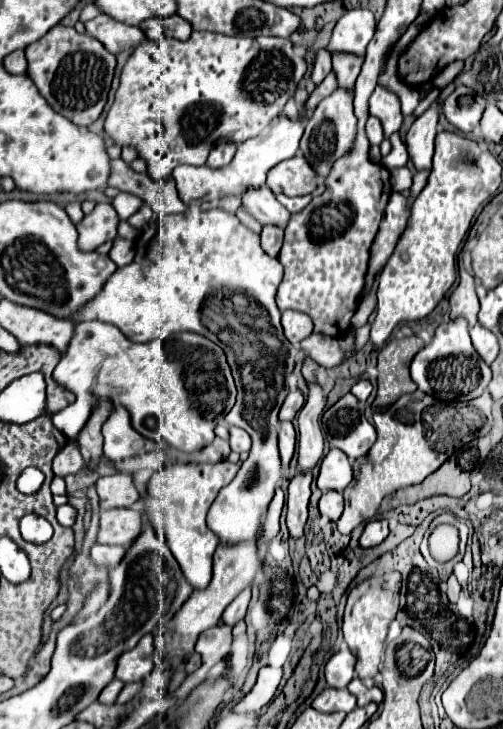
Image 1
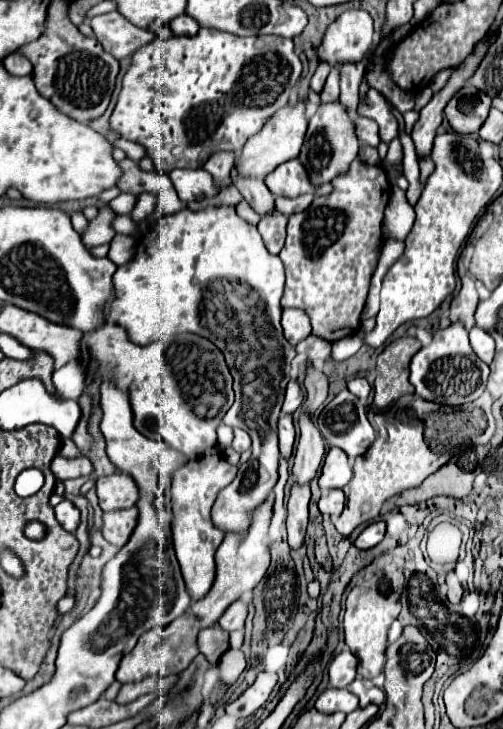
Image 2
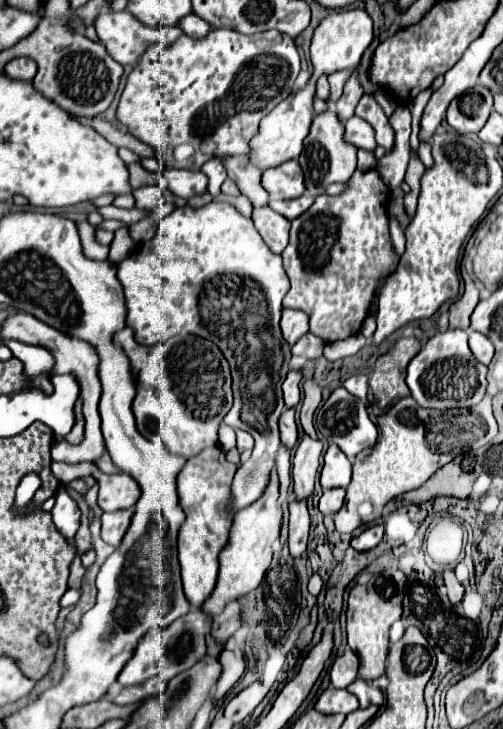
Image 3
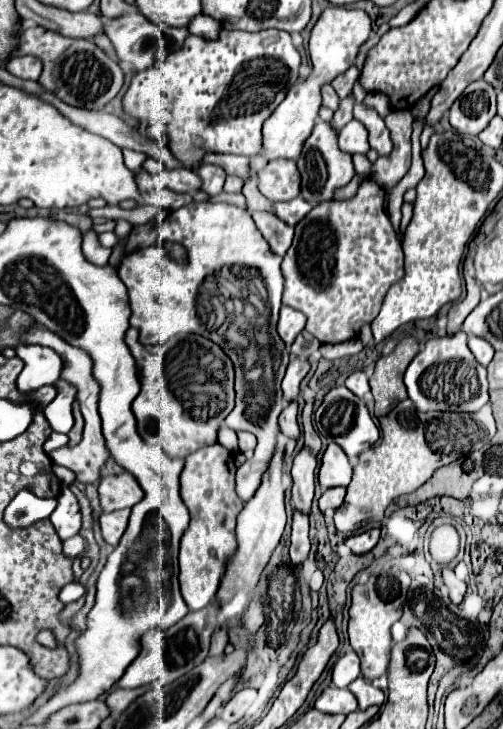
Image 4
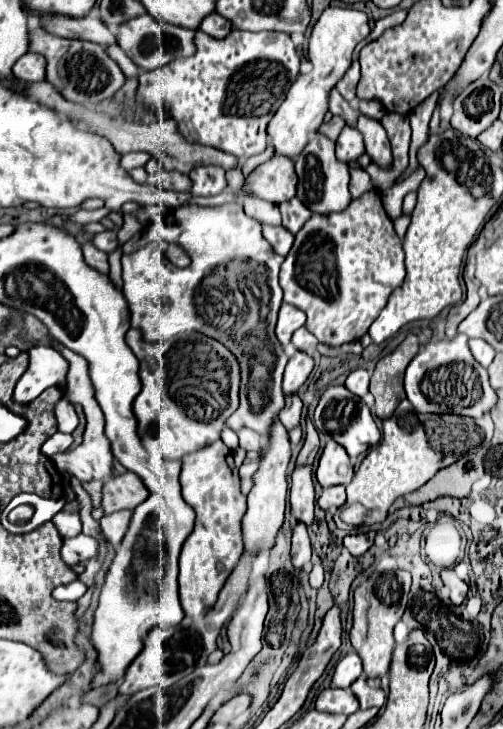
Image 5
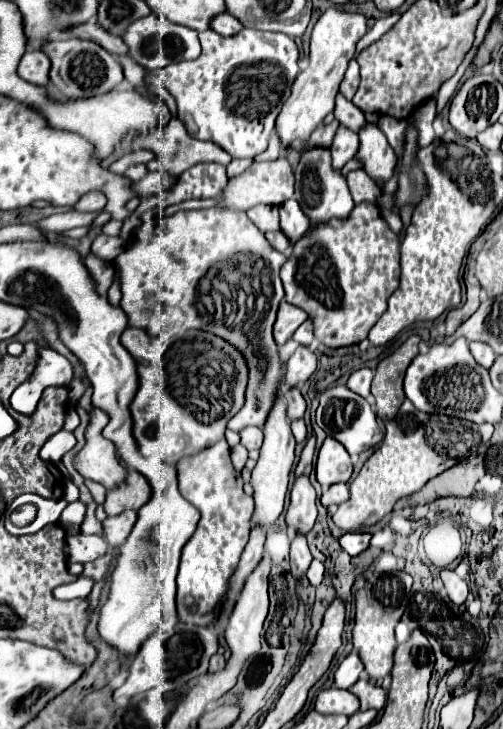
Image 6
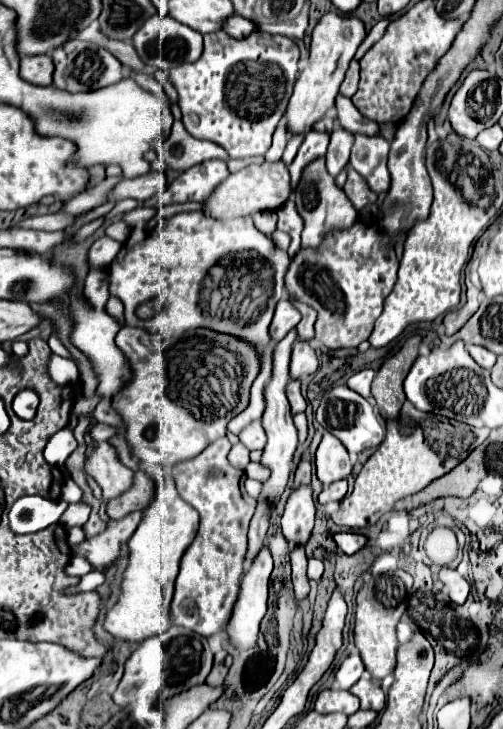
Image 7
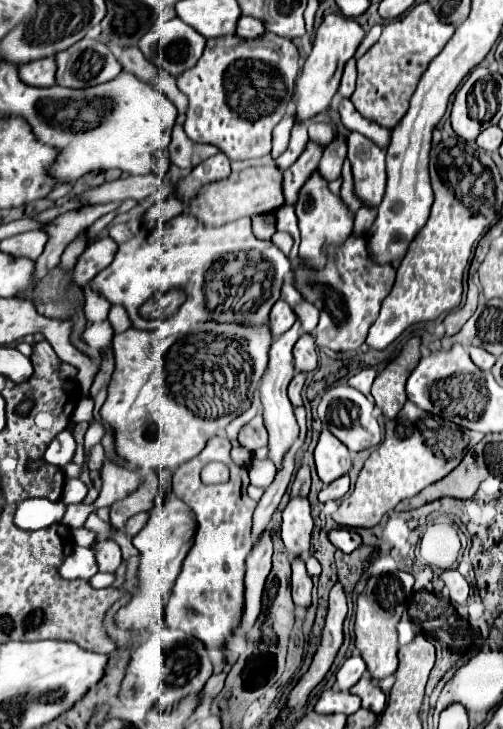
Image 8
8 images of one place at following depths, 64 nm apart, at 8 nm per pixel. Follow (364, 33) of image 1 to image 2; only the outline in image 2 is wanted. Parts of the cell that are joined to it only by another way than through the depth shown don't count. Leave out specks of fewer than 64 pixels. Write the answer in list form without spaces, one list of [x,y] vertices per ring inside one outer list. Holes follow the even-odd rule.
[[[348,10],[340,14],[322,34],[318,60],[330,66],[360,62],[372,46],[372,18],[364,10]]]

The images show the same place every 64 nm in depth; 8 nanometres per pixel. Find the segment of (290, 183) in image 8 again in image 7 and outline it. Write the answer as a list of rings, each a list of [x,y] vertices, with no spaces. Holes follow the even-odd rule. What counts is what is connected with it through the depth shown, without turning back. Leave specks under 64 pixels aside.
[[[310,130],[294,158],[294,162],[288,166],[288,172],[290,172],[290,180],[292,180],[292,192],[296,190],[296,184],[300,180],[300,172],[304,172],[304,168],[326,154],[326,148],[328,148],[328,142],[330,142],[330,136],[328,134],[320,134],[320,132],[314,132]]]

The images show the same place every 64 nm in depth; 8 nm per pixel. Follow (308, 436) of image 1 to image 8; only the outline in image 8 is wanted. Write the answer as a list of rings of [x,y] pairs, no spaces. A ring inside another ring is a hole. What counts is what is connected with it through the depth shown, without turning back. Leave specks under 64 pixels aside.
[[[292,498],[282,512],[282,540],[292,560],[296,556],[310,556],[310,532],[312,516],[308,498]]]

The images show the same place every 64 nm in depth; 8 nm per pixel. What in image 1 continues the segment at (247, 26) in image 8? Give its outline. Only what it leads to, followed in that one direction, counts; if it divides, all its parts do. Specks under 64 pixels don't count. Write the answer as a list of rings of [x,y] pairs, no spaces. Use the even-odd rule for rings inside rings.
[[[168,16],[162,20],[162,28],[166,36],[178,38],[178,40],[188,40],[188,36],[192,34],[192,26],[188,26],[188,20],[184,20],[182,16]],[[150,18],[150,20],[142,22],[140,28],[146,32],[148,38],[162,38],[162,28],[160,28],[160,20],[158,18]]]

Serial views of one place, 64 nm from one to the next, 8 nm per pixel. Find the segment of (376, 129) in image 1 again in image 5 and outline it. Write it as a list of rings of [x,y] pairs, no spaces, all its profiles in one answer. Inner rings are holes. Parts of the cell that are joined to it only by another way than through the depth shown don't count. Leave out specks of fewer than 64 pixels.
[[[344,126],[336,140],[336,158],[344,162],[352,162],[360,154],[364,154],[362,134],[352,126]]]

